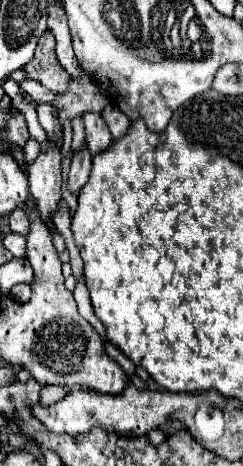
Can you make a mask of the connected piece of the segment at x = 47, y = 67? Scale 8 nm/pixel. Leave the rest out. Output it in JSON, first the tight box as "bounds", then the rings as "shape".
{"bounds":[25,30,71,94],"shape":[[[49,30],[41,36],[37,44],[35,60],[31,60],[29,66],[25,66],[25,70],[27,70],[27,78],[37,80],[45,88],[49,88],[53,94],[63,94],[71,80],[57,60],[55,36]]]}

